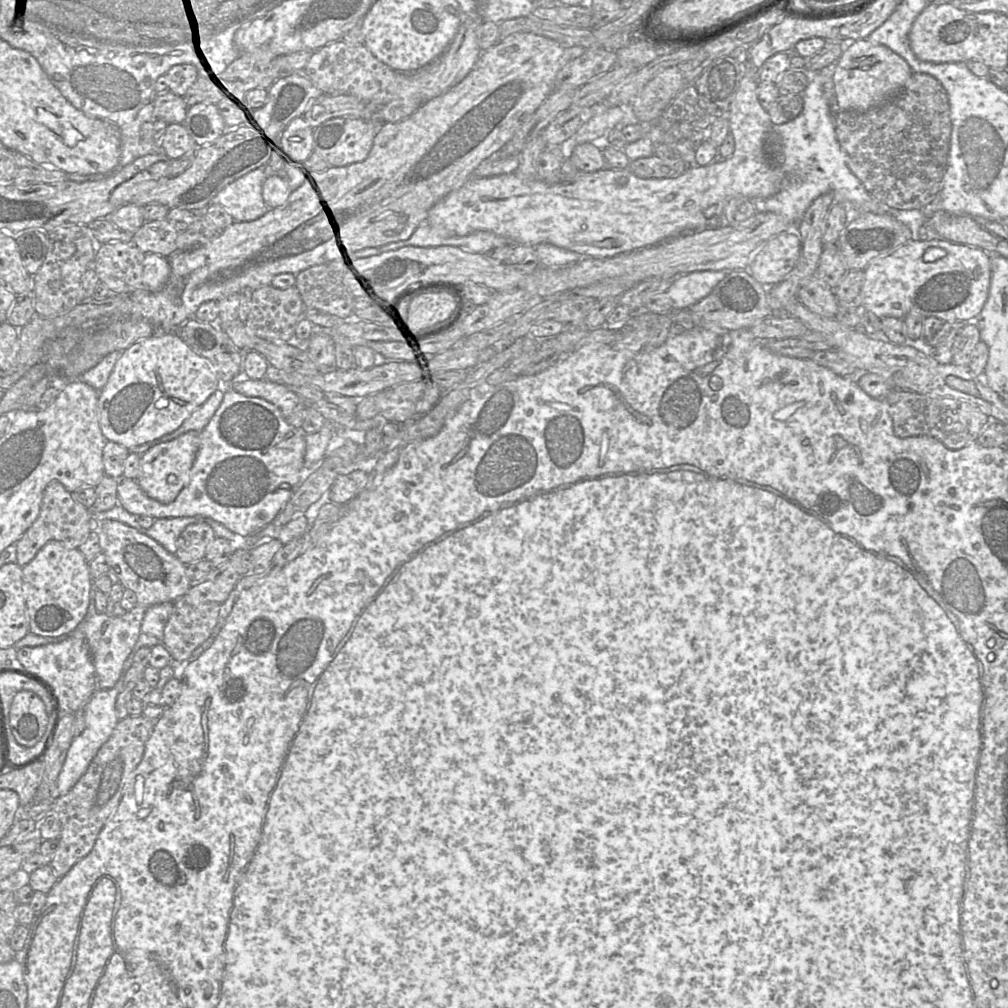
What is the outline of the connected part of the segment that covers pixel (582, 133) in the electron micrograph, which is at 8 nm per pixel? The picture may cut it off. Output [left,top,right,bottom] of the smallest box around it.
[560,102,639,158]

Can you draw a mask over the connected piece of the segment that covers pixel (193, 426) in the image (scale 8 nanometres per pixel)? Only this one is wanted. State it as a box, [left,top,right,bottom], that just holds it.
[129,387,224,455]

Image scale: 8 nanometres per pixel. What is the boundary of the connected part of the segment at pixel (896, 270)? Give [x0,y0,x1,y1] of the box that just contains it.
[861,240,991,322]

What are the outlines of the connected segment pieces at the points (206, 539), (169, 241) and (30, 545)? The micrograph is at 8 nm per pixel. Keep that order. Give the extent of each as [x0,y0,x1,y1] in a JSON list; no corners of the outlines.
[[175,523,216,564],[132,219,178,258],[15,481,94,567]]

